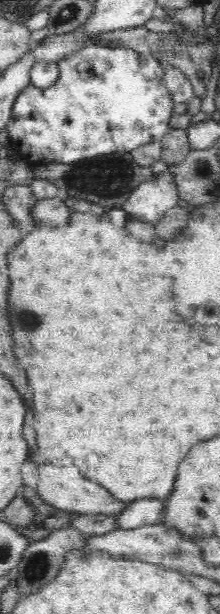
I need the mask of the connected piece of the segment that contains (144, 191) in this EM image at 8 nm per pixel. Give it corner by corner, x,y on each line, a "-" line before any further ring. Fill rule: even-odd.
168,170
139,184
121,207
135,219
156,223
178,200
178,186

